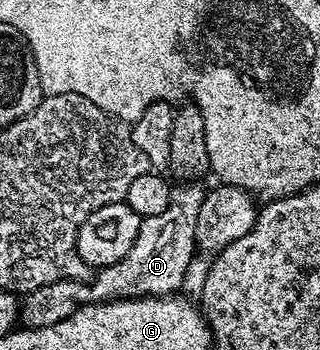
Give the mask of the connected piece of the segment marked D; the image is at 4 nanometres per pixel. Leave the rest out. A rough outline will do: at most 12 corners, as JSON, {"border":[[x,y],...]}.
{"border":[[176,185],[163,214],[88,282],[24,293],[19,320],[43,330],[82,304],[172,296],[195,253],[206,189]]}

